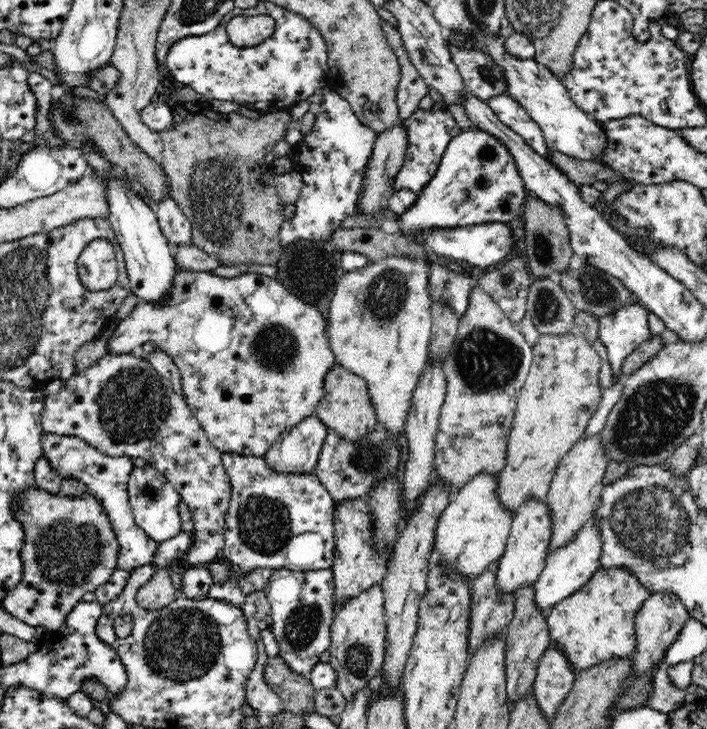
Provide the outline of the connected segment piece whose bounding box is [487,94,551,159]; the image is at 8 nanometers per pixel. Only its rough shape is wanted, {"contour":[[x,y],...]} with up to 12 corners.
{"contour":[[508,94],[487,105],[507,127],[545,159],[551,149],[542,129]]}

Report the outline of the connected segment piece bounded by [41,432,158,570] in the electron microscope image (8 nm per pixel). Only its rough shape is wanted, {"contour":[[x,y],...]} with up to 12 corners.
{"contour":[[43,432],[43,456],[100,501],[119,541],[115,568],[152,562],[158,542],[134,520],[131,457]]}

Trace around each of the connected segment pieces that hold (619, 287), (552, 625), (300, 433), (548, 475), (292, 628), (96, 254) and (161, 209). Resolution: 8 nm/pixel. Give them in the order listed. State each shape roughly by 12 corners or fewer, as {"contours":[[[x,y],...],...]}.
{"contours":[[[590,264],[555,277],[598,319],[634,305],[619,278]],[[600,568],[546,614],[576,673],[636,648],[650,592]],[[314,415],[276,439],[276,474],[310,475],[329,428]],[[577,330],[541,335],[497,473],[514,515],[547,495],[602,396]],[[331,569],[272,571],[280,658],[310,676],[331,645]],[[96,239],[77,259],[88,290],[110,288],[119,274],[113,244]],[[171,195],[154,204],[171,246],[193,244],[190,221]]]}

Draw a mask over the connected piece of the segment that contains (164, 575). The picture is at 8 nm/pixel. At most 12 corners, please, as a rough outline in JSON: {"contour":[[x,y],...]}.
{"contour":[[168,567],[136,591],[137,605],[164,608],[180,598]]}

